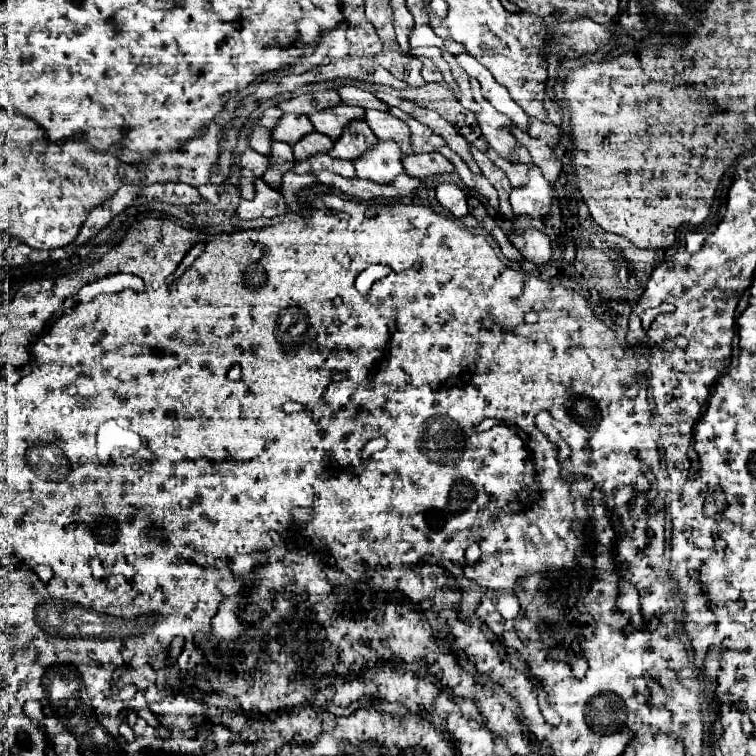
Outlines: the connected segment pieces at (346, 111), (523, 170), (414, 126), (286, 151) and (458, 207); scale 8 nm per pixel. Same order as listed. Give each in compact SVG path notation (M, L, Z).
M339 104L339 106L315 110L307 118L313 122L315 130L319 130L321 134L327 134L329 138L335 140L339 136L339 130L343 130L343 126L347 122L351 122L351 118L363 118L363 108Z
M491 158L493 164L503 170L511 182L511 186L521 186L523 184L523 178L527 174L527 166L525 164L517 164L515 160L501 160L501 158Z
M393 106L389 110L391 110L391 114L395 114L397 118L401 118L409 126L409 130L411 130L411 146L413 146L415 152L431 152L431 150L437 150L439 146L445 144L441 136L433 134L433 130L429 126L417 122L413 116L409 116L403 110L393 108Z
M271 142L271 154L269 154L269 170L261 176L263 182L267 182L269 186L273 186L275 190L279 188L281 182L281 174L285 174L287 170L291 170L291 162L295 162L293 154L291 154L291 146L287 142Z
M441 182L437 188L435 188L435 196L439 200L441 206L445 206L455 218L459 218L465 226L477 226L477 220L475 216L469 214L469 208L467 208L467 196L465 192L455 186L455 184L447 184L447 182Z

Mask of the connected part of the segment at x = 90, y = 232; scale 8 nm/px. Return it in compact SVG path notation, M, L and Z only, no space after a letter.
M105 200L101 206L93 208L81 228L81 232L77 234L77 244L87 242L91 236L95 236L101 228L105 228L111 220L111 212L109 212L109 200Z

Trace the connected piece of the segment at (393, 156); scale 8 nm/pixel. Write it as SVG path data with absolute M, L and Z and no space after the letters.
M377 140L377 144L369 146L359 158L353 160L353 166L359 178L373 182L391 182L391 178L403 172L399 154L401 150L393 140Z

